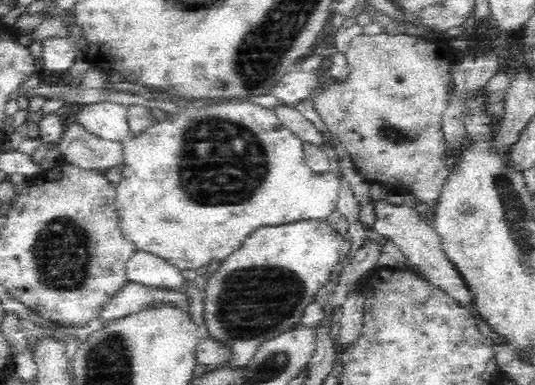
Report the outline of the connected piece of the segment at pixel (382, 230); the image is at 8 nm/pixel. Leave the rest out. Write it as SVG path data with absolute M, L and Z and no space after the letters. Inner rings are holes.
M386 198L373 200L372 203L374 203L374 212L376 214L373 229L393 241L402 251L404 257L407 257L412 265L419 268L428 282L439 286L448 295L453 296L461 306L469 308L470 291L466 289L466 285L462 282L456 268L447 260L441 247L441 236L435 229L426 225L422 214L417 212L414 207L404 206L404 204L392 204Z

